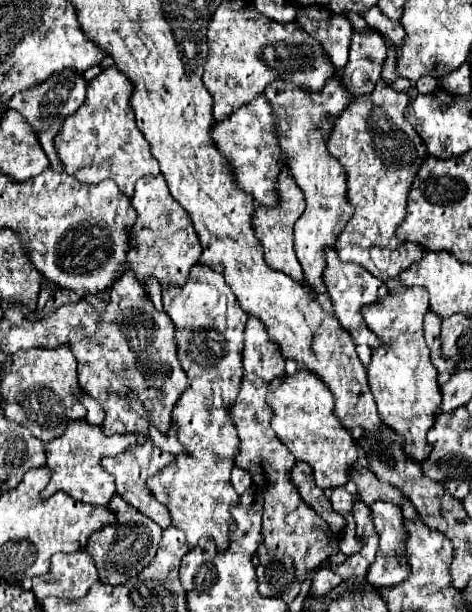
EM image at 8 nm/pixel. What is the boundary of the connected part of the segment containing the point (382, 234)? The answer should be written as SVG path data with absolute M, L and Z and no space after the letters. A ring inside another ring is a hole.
M378 80L372 94L360 96L346 106L326 140L328 152L346 170L346 200L354 206L354 216L334 244L338 258L364 266L380 280L398 276L412 262L420 260L424 252L424 248L410 242L402 244L394 236L396 226L406 216L408 186L424 160L424 142L404 118L406 106L406 92L396 92L384 80Z

